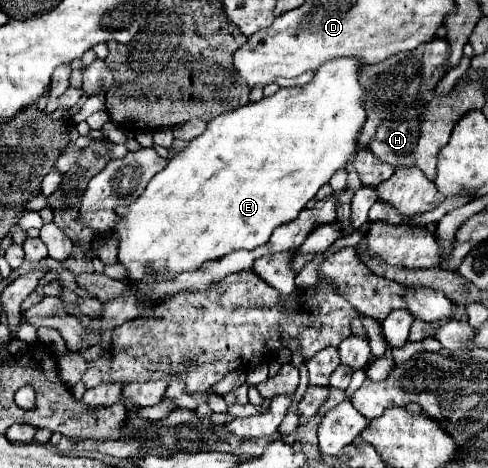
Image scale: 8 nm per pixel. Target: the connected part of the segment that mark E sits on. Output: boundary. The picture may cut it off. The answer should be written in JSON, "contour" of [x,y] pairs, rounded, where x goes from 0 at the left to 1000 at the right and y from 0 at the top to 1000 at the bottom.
{"contour":[[[734,122],[689,126],[660,139],[623,186],[574,186],[557,207],[439,250],[414,288],[393,297],[311,378],[270,438],[242,447],[250,481],[234,489],[234,502],[246,519],[242,553],[258,571],[262,592],[287,600],[299,571],[311,579],[344,575],[352,588],[398,579],[414,562],[463,541],[541,524],[570,481],[607,468],[648,408],[693,361],[705,361],[713,340],[734,323],[734,293],[750,263],[754,199],[738,173],[742,147],[746,135]]]}

